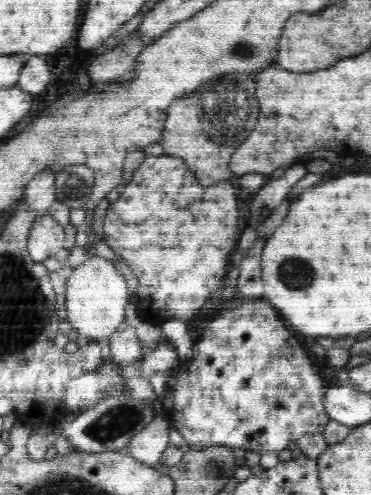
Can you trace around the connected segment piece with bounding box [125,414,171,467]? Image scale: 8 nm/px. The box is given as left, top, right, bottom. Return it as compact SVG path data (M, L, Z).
M156 416L126 444L126 449L136 460L150 466L157 466L162 454L170 445L168 434L171 424L165 416Z

